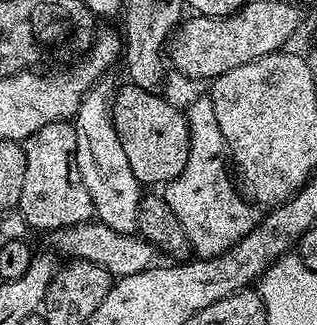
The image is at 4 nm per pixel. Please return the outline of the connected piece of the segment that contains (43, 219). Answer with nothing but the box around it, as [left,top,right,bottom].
[18,121,94,233]

